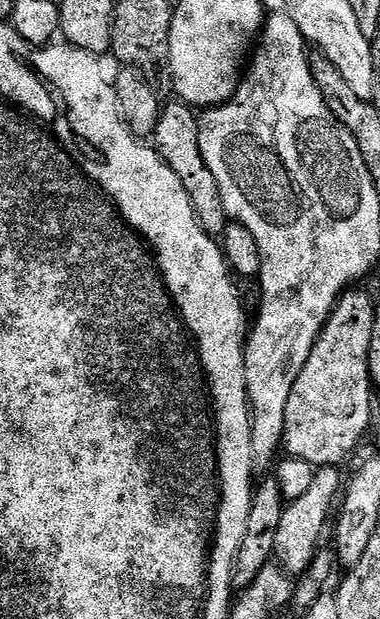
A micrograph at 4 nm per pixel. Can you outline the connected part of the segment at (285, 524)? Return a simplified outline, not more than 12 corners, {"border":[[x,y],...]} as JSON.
{"border":[[317,468],[287,502],[274,557],[307,572],[342,497],[341,470]]}

